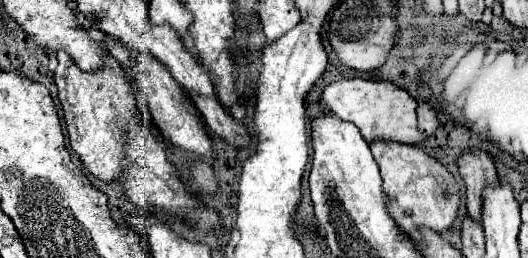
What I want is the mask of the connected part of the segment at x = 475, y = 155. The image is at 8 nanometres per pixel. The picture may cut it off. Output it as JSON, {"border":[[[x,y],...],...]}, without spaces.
{"border":[[[466,152],[460,160],[460,174],[466,182],[468,188],[468,214],[474,222],[482,222],[482,192],[486,186],[496,186],[498,184],[498,174],[494,168],[494,162],[486,152]]]}

